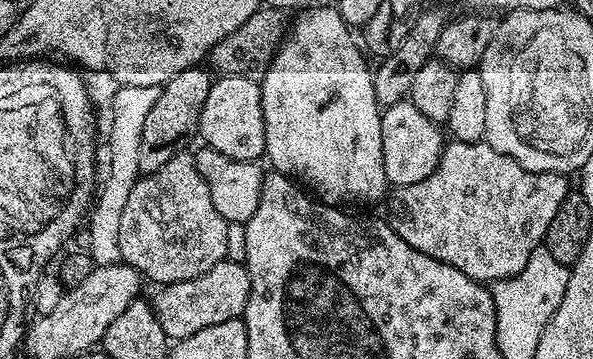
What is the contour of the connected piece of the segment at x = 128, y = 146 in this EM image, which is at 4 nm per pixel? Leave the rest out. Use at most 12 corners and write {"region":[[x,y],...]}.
{"region":[[120,86],[111,99],[111,164],[85,223],[92,264],[121,260],[121,213],[141,128],[159,88]]}

